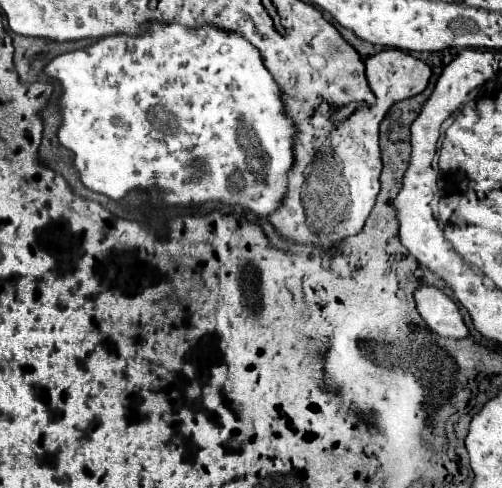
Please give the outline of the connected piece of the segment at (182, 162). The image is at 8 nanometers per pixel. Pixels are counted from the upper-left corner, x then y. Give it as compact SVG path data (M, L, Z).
M153 21L143 27L141 37L127 37L127 35L103 37L91 47L85 47L85 49L79 49L73 53L63 53L53 58L46 65L44 71L49 77L57 79L63 87L63 93L61 93L63 125L61 125L57 137L59 137L59 143L71 151L73 165L79 171L81 181L87 189L103 193L115 201L123 199L133 189L149 189L155 207L164 207L164 209L169 206L200 207L205 201L215 201L215 203L229 207L241 205L247 213L265 217L265 219L281 203L283 193L285 193L285 183L287 183L287 171L293 167L291 145L293 145L295 127L291 125L291 119L287 119L283 113L281 91L279 91L277 83L273 81L271 73L265 69L259 51L251 43L247 43L241 35L237 35L237 33L227 35L225 31L221 31L217 27L189 29L183 25L167 25L167 23Z

